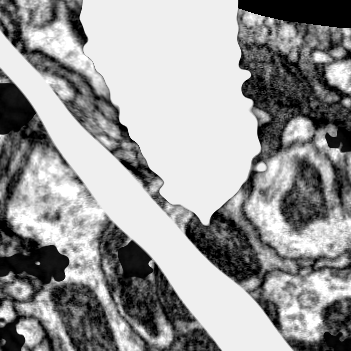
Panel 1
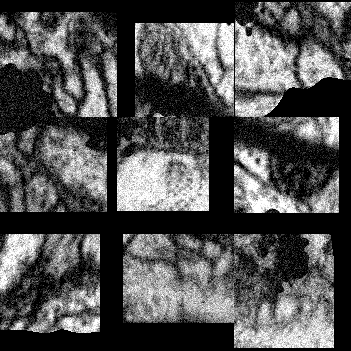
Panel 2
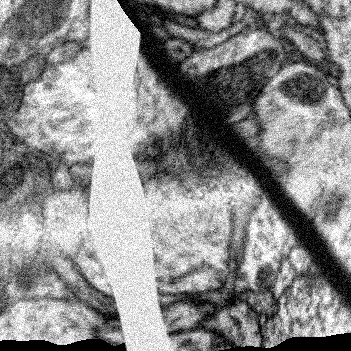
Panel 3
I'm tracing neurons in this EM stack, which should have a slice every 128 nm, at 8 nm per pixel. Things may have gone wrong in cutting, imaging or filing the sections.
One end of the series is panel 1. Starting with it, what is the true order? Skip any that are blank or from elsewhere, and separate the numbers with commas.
1, 2, 3

